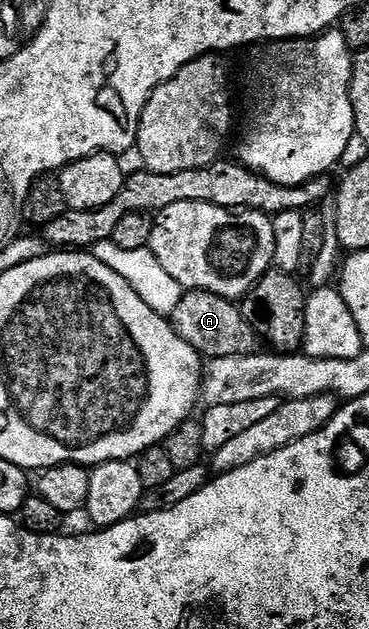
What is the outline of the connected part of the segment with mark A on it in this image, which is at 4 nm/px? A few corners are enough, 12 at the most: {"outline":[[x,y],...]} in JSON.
{"outline":[[182,292],[174,331],[205,359],[259,349],[226,297]]}

